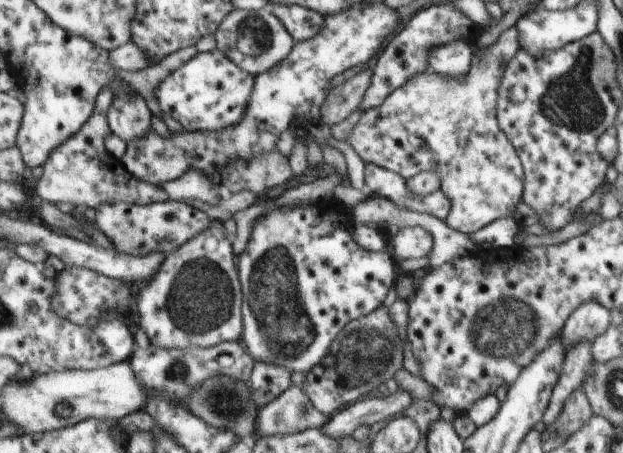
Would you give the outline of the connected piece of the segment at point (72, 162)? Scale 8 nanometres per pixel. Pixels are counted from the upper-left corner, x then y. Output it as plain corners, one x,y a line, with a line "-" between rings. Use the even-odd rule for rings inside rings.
110,89
100,93
100,109
96,109
96,117
84,125
72,137
72,141
64,141
63,145
51,154
47,164
42,165
43,173
38,179
36,193
42,201
55,203
70,203
74,207
87,205
95,210
99,205
111,203
126,203
128,205
150,205
156,202
170,200
170,195
159,186
148,184
130,174
121,160
114,159
104,147
104,139
111,135
108,124
108,109
113,103

